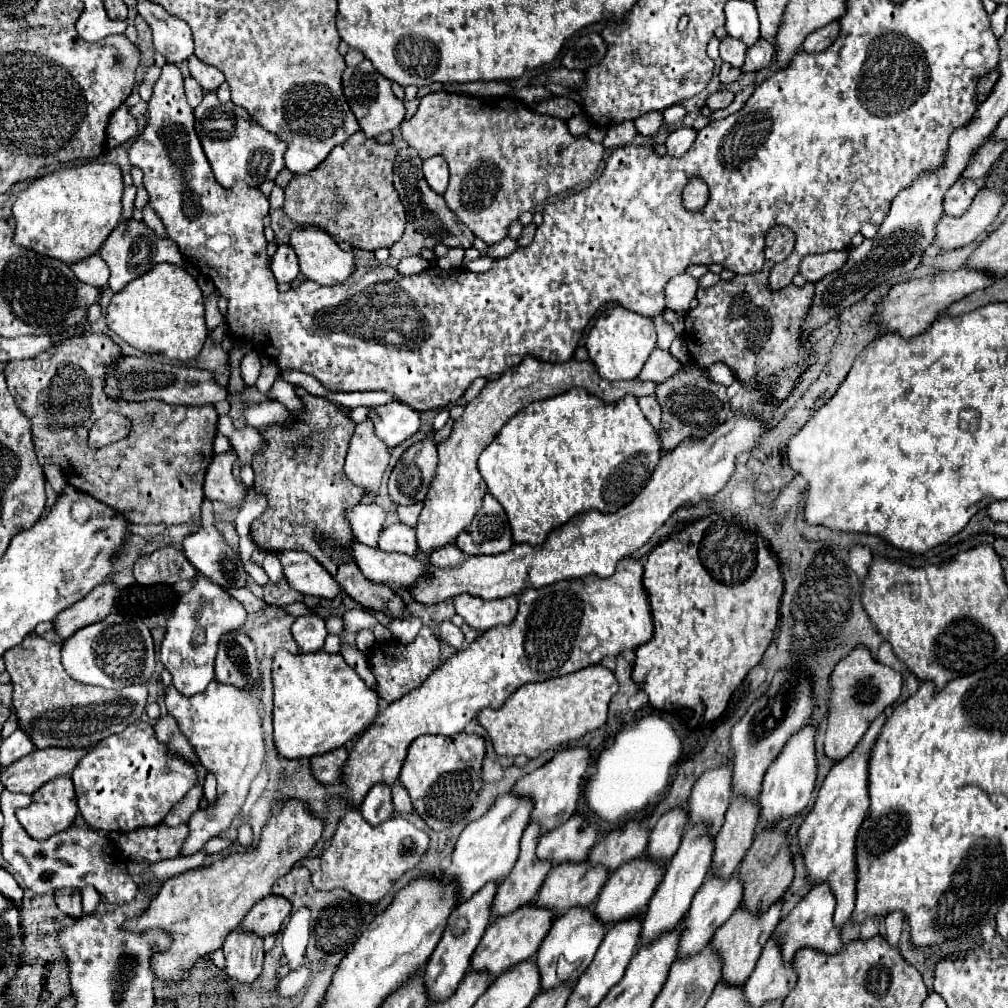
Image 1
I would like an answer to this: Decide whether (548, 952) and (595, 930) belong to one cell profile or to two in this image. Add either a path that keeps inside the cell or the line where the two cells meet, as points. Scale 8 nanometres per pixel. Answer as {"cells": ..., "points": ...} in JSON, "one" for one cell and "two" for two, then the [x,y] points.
{"cells":"one","points":[[567,945]]}

